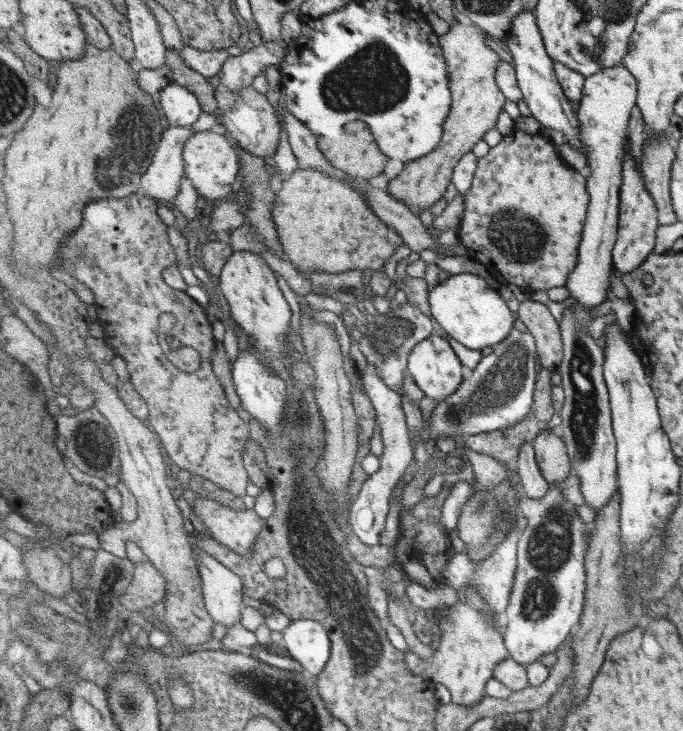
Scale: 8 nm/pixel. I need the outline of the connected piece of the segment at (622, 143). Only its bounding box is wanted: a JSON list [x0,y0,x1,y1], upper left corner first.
[566,64,638,335]

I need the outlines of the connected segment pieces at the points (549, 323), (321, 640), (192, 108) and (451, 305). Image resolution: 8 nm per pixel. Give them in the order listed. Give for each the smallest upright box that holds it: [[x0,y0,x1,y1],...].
[[517,299,564,371],[282,619,332,675],[160,83,203,127],[429,273,517,351]]

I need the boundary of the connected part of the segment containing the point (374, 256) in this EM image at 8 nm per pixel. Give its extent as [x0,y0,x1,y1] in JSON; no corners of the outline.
[272,168,405,296]

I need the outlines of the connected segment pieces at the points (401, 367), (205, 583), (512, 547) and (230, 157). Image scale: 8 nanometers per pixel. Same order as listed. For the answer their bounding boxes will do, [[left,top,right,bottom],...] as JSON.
[[359,303,435,394],[193,543,246,627],[445,516,527,617],[183,128,242,199]]

